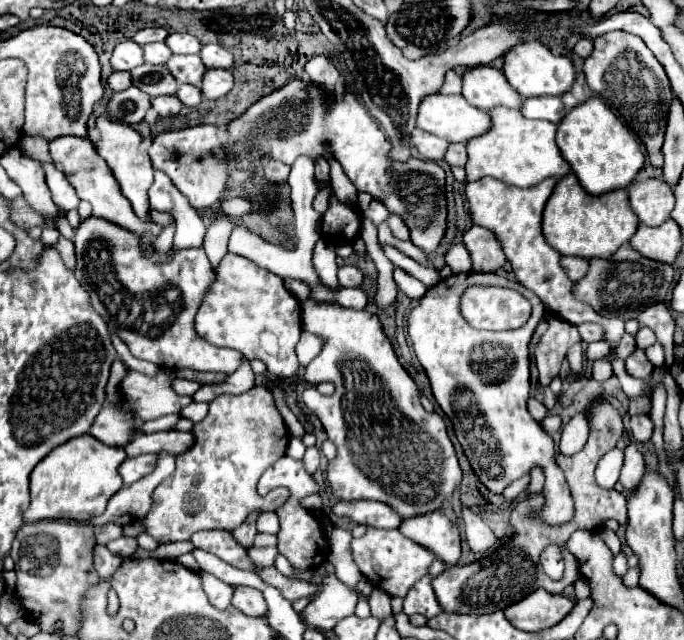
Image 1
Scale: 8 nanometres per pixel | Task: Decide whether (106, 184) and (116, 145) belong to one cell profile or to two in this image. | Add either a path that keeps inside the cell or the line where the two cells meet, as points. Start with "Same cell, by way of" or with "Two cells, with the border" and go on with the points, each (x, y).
Two cells, with the border (94, 144), (97, 154), (105, 160), (107, 166), (111, 169), (112, 175), (119, 183), (121, 194), (129, 200), (135, 214), (139, 218), (147, 219)

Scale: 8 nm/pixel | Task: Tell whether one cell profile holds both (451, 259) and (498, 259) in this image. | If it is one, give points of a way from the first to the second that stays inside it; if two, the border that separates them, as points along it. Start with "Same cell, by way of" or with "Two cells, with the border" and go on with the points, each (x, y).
Two cells, with the border (460, 239), (465, 243), (467, 250), (470, 252), (472, 260), (472, 271)

